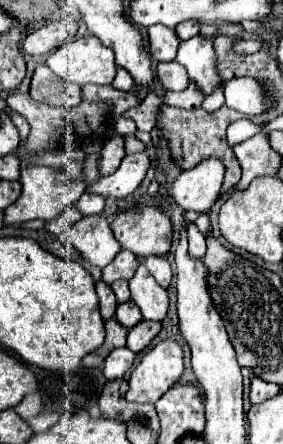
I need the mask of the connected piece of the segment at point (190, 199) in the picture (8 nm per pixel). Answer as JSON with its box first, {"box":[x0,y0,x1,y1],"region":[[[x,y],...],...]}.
{"box":[171,157,225,211],"region":[[[209,157],[177,177],[171,197],[183,211],[209,211],[221,197],[223,177],[225,163],[217,157]]]}

